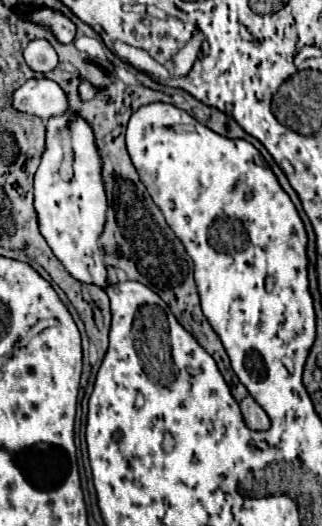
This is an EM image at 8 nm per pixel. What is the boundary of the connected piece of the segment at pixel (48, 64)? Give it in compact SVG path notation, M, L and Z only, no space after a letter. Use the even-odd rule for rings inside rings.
M31 40L25 48L25 62L37 74L47 74L57 66L57 52L47 40Z

